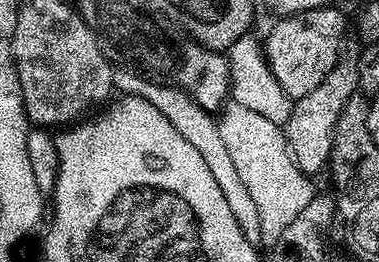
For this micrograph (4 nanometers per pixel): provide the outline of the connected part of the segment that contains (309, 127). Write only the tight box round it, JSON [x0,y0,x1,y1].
[285,46,360,177]

